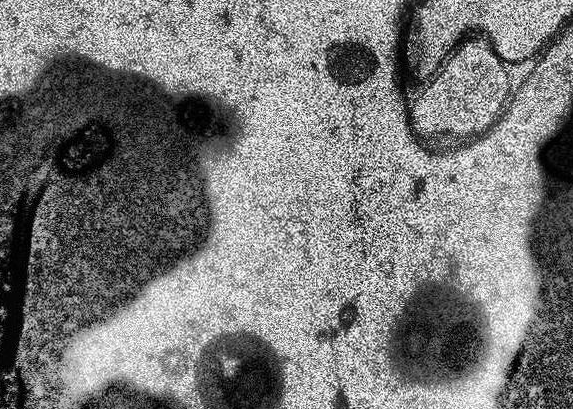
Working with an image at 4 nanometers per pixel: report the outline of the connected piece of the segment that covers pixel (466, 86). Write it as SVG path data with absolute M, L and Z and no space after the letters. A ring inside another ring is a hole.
M472 35L456 47L409 105L411 129L424 143L466 143L492 129L503 113L507 77L484 37Z

